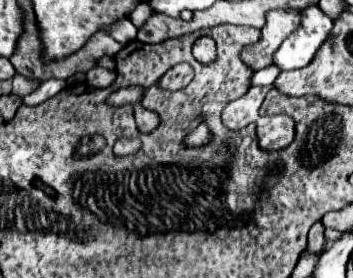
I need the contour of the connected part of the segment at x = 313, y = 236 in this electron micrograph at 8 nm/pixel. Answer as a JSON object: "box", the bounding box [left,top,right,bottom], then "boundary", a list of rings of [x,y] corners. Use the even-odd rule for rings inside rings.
{"box":[306,222,328,254],"boundary":[[[316,222],[310,228],[310,232],[308,232],[308,246],[306,246],[306,250],[314,252],[314,254],[322,254],[326,248],[328,248],[328,244],[326,244],[326,236],[324,236],[324,224]]]}

